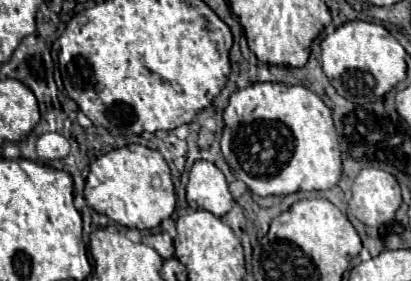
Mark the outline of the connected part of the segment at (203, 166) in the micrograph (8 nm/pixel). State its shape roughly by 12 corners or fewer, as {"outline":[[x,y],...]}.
{"outline":[[208,161],[190,169],[192,209],[224,217],[234,203],[222,171]]}

